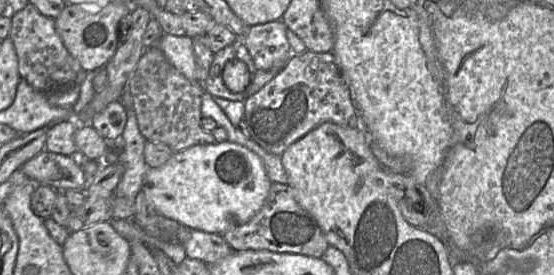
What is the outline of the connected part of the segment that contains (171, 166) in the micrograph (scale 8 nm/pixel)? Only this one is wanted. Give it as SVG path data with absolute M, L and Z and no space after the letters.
M223 141L175 152L164 165L148 168L141 190L158 214L194 230L223 234L256 215L271 183L259 156L244 146Z

